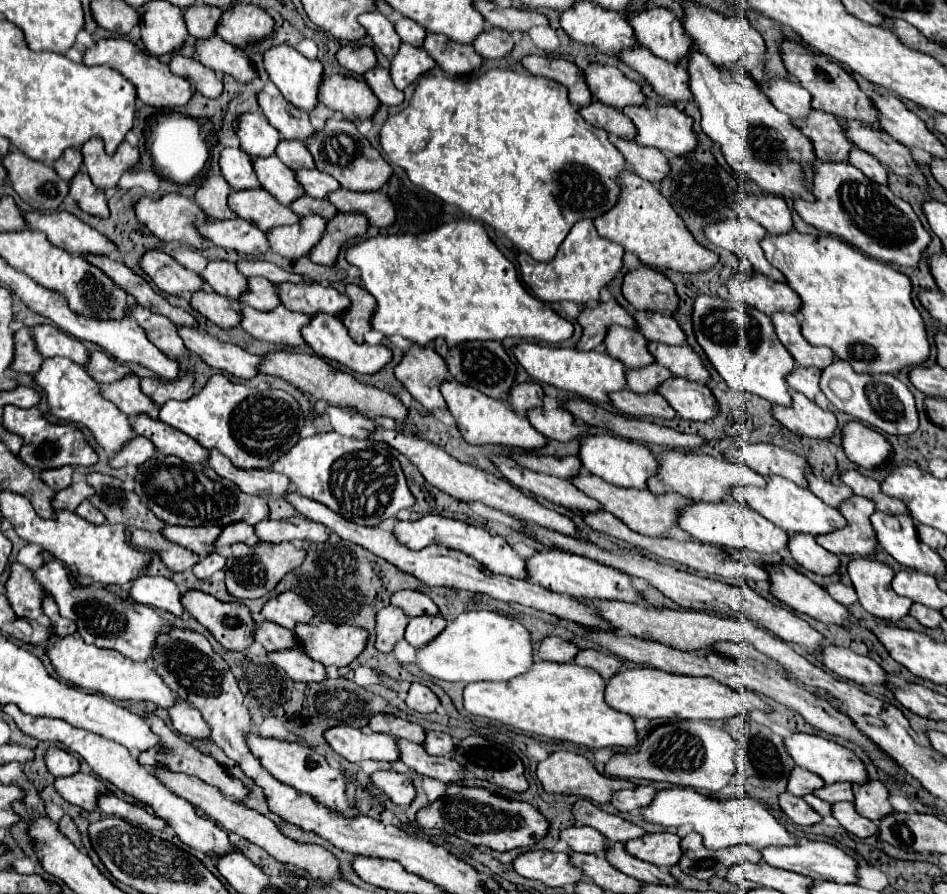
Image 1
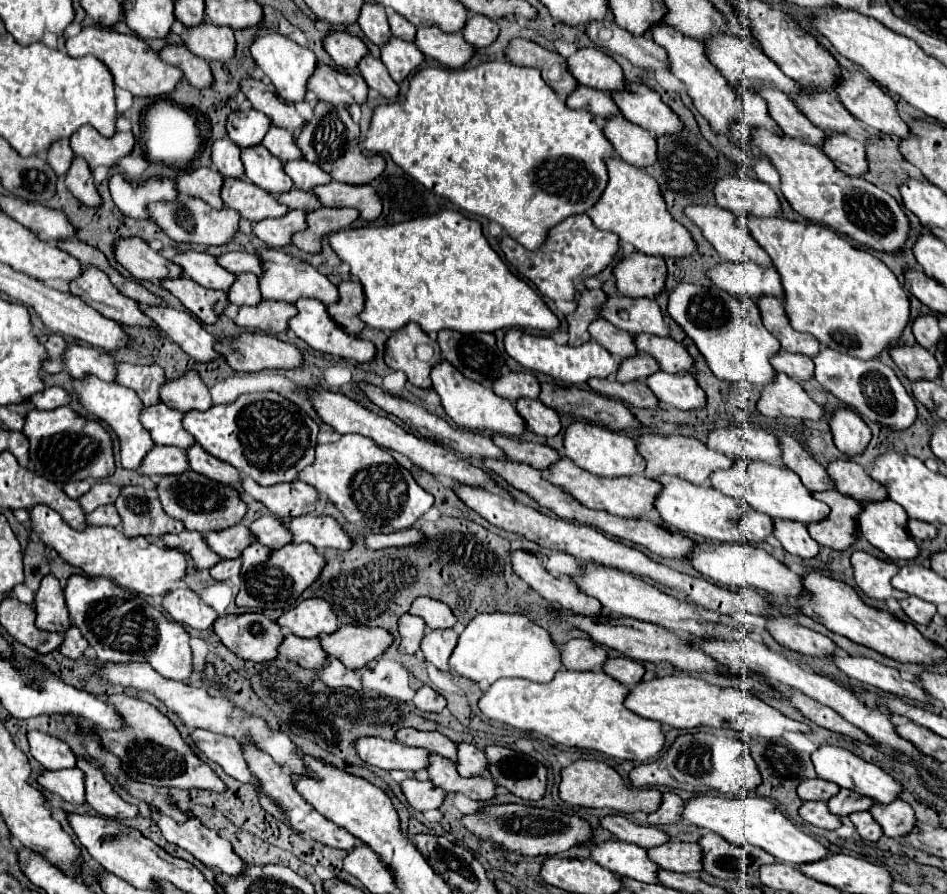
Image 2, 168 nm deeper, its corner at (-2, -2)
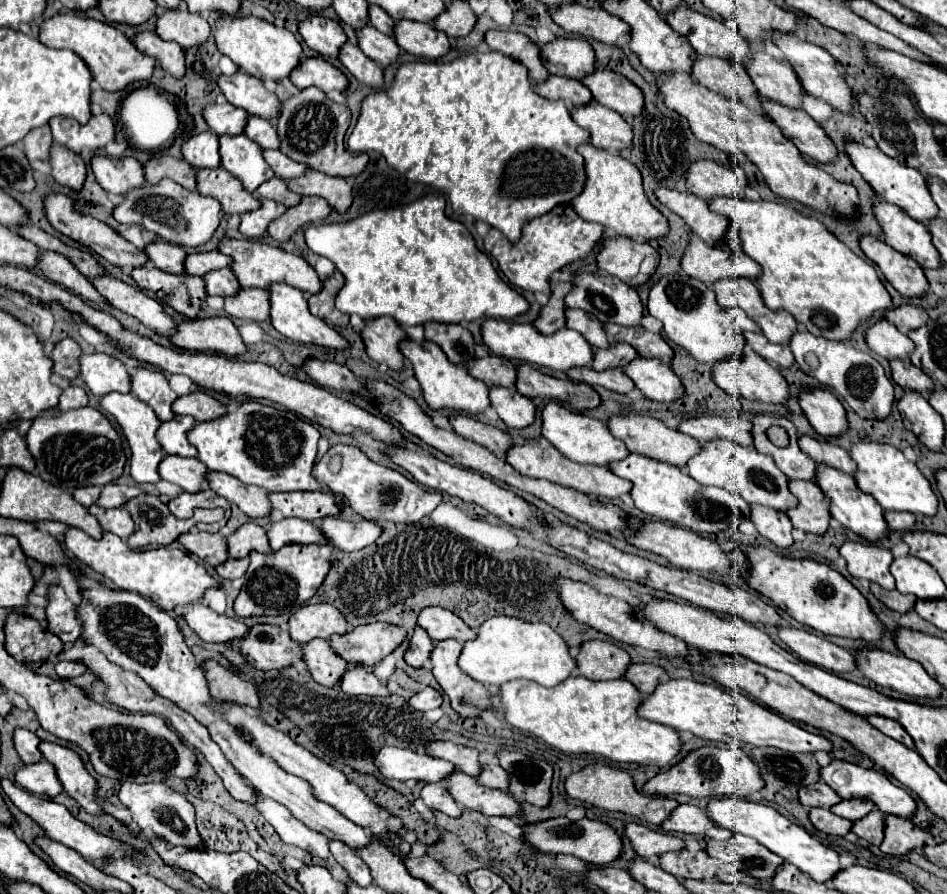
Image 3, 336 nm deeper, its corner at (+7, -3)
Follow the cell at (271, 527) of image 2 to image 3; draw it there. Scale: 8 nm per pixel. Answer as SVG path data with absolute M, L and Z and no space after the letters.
M284 518L280 522L272 522L266 530L266 536L272 550L278 550L286 544L326 544L316 524L300 518Z

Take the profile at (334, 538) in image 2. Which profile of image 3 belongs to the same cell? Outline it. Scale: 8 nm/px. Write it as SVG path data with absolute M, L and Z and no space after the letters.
M330 516L320 520L320 532L324 532L324 538L328 540L326 546L344 552L354 552L370 546L380 536L380 528L374 522L346 522Z

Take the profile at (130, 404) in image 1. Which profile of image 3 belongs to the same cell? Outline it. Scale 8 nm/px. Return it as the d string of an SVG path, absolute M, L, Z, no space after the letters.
M176 416L168 422L162 422L156 430L156 440L164 448L166 454L178 454L178 456L196 456L196 448L186 440L186 432L194 426L192 416Z

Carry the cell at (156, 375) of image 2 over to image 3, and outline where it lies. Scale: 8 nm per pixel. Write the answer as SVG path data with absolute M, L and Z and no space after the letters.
M136 368L136 372L130 374L130 392L148 404L160 420L170 420L174 416L172 402L176 400L176 392L170 390L168 380L158 370L148 368Z

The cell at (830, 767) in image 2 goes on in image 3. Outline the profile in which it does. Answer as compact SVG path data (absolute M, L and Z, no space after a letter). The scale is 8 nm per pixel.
M832 760L828 766L822 768L820 778L840 796L840 798L864 798L864 800L872 800L884 814L896 814L902 818L910 818L916 810L916 802L914 798L900 786L892 784L888 780L886 774L878 772L878 770L866 770L858 764L850 764L844 760Z

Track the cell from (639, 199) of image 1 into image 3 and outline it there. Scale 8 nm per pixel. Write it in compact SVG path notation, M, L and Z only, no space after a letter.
M582 144L578 152L584 156L586 162L584 192L576 196L576 200L572 200L572 206L580 218L612 228L618 236L626 236L642 242L664 238L668 234L668 220L648 202L642 190L640 170L634 164L630 164L618 154L610 154L606 150L594 148L592 144Z

